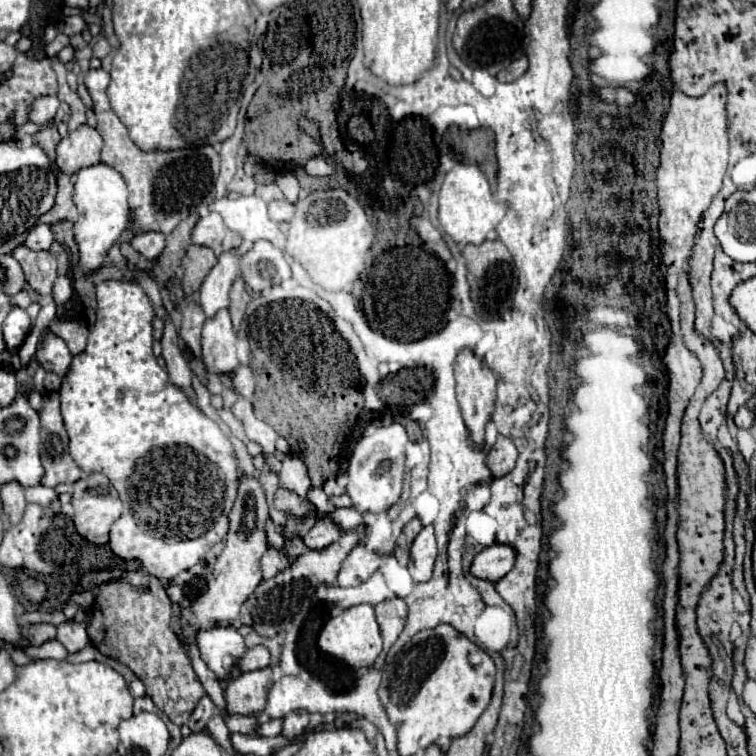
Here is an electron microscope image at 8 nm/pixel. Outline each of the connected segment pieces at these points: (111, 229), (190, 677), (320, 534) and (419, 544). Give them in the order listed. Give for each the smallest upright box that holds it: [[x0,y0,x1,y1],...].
[[72,163,128,281],[86,571,206,725],[304,517,340,549],[408,527,436,583]]

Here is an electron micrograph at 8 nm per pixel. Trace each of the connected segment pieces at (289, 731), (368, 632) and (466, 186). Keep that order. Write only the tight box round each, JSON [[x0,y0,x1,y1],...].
[[280,711,310,739],[318,605,382,669],[438,163,506,245]]

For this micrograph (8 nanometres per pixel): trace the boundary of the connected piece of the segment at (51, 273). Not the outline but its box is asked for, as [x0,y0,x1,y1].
[14,245,56,295]

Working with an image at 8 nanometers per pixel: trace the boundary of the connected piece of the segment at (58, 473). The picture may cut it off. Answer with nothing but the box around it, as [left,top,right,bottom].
[40,393,82,487]

